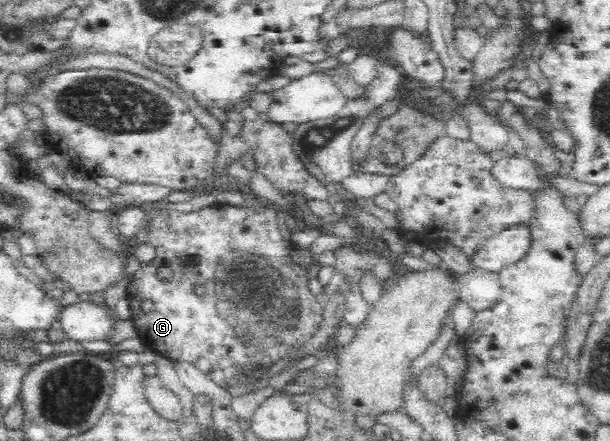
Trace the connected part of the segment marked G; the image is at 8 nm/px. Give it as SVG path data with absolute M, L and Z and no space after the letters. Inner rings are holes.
M216 202L188 214L171 209L161 209L161 212L149 222L148 227L149 230L140 236L140 240L156 248L156 257L146 267L135 271L126 289L126 297L132 310L130 319L135 327L136 336L146 348L151 349L157 355L161 355L171 362L179 361L192 364L215 384L227 388L230 385L237 385L237 376L243 368L270 367L273 363L279 362L279 359L285 355L291 355L304 348L304 343L315 336L319 330L319 324L323 320L323 305L317 302L317 297L307 287L309 278L306 270L287 263L289 247L283 238L283 230L279 228L278 212L274 206L263 203L257 207L237 207ZM157 268L170 268L171 278L169 280L161 279L157 275Z

